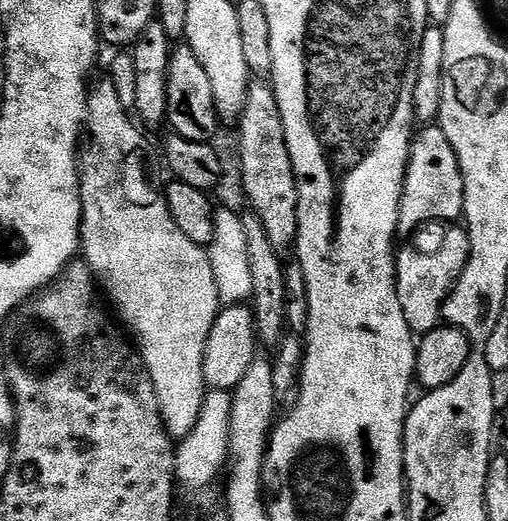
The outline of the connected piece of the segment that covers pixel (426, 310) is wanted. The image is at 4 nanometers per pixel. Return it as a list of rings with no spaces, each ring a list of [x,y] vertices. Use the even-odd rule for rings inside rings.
[[[452,225],[444,235],[437,251],[415,251],[412,247],[399,248],[396,256],[396,288],[398,301],[402,301],[402,313],[406,317],[406,325],[417,336],[429,335],[435,327],[441,326],[444,304],[448,302],[453,287],[460,279],[461,273],[466,269],[466,261],[470,257],[470,241],[467,230],[460,225]]]

